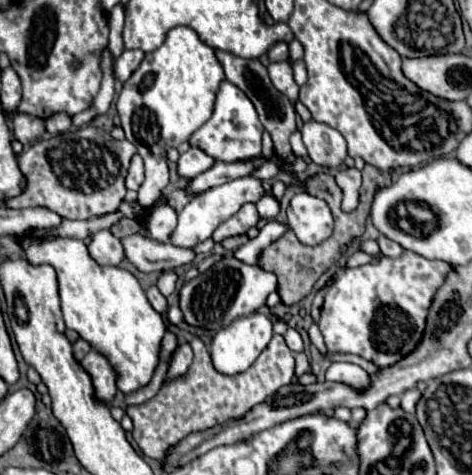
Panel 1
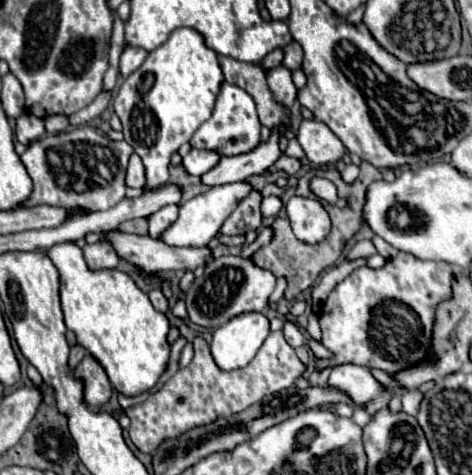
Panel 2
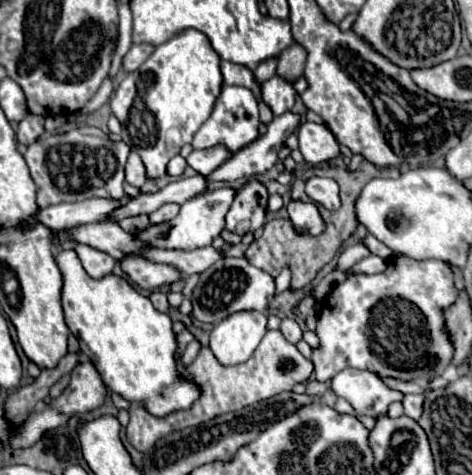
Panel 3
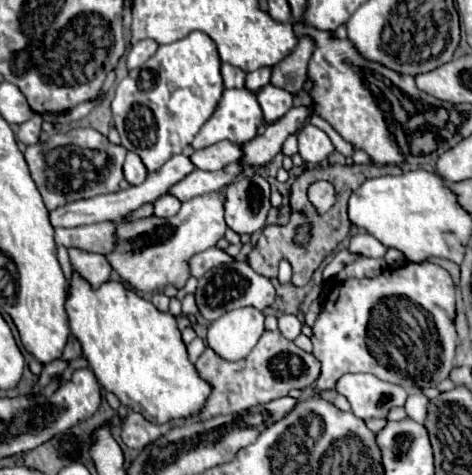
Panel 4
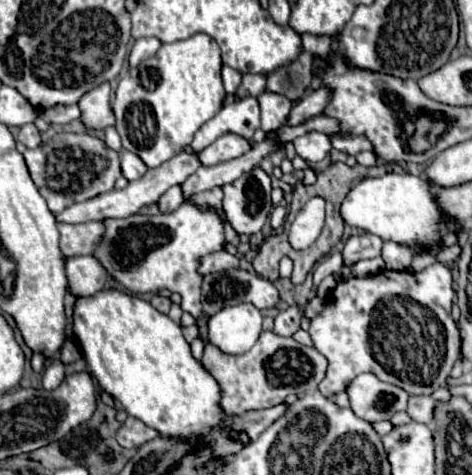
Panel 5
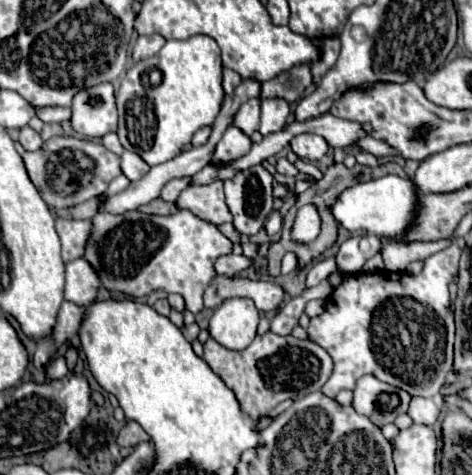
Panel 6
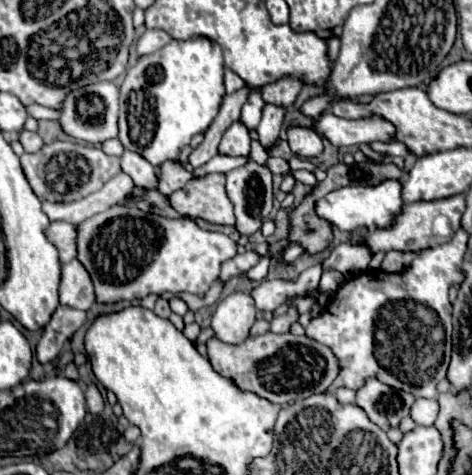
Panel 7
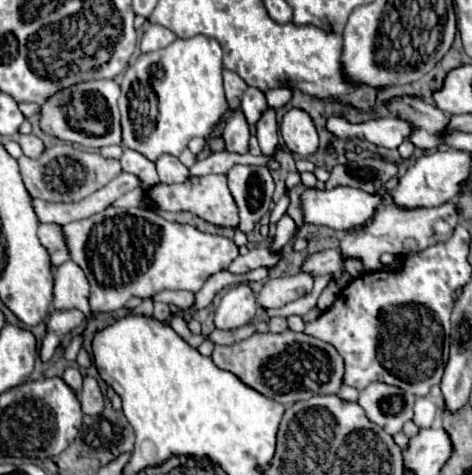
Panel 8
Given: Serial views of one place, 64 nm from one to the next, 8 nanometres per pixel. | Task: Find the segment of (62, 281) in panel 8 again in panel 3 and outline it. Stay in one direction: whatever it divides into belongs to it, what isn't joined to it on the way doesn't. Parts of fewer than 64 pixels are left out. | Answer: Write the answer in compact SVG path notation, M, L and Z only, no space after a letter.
M74 246L72 250L76 252L86 274L92 276L92 278L104 278L116 266L116 260L112 256L100 252L100 250L94 250L94 248L88 248L88 246Z

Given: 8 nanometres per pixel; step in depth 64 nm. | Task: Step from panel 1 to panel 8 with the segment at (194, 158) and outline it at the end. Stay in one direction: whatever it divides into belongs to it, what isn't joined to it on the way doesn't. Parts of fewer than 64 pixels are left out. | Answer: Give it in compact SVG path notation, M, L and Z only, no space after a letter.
M234 110L232 116L226 118L222 138L226 142L228 152L236 152L236 154L246 154L248 152L250 130L248 130L248 122L246 122L246 116L242 114L242 110Z

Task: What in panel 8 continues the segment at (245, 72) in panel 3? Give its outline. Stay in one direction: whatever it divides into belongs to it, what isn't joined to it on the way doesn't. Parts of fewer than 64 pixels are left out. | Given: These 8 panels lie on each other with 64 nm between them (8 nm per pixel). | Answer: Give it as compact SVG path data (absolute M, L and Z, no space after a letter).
M224 70L224 88L226 88L226 99L231 108L238 108L241 103L244 90L248 88L246 82L236 76L232 70Z

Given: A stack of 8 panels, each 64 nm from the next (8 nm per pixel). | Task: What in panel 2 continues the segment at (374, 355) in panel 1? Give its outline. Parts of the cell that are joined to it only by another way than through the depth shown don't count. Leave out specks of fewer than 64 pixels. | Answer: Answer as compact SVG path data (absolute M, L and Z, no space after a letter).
M398 252L396 258L386 260L386 264L378 270L368 266L356 268L330 292L320 310L320 342L332 352L332 360L318 360L316 368L324 370L334 368L336 364L358 364L396 374L400 368L420 364L428 356L428 348L432 348L432 316L436 316L436 304L452 296L452 276L452 268L446 262L418 260L406 252Z

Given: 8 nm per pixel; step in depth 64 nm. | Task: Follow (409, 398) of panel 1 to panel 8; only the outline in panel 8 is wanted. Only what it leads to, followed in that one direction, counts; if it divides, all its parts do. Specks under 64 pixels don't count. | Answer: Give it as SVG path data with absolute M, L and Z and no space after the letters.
M416 398L414 404L414 424L420 428L430 428L436 418L436 404L430 398Z

